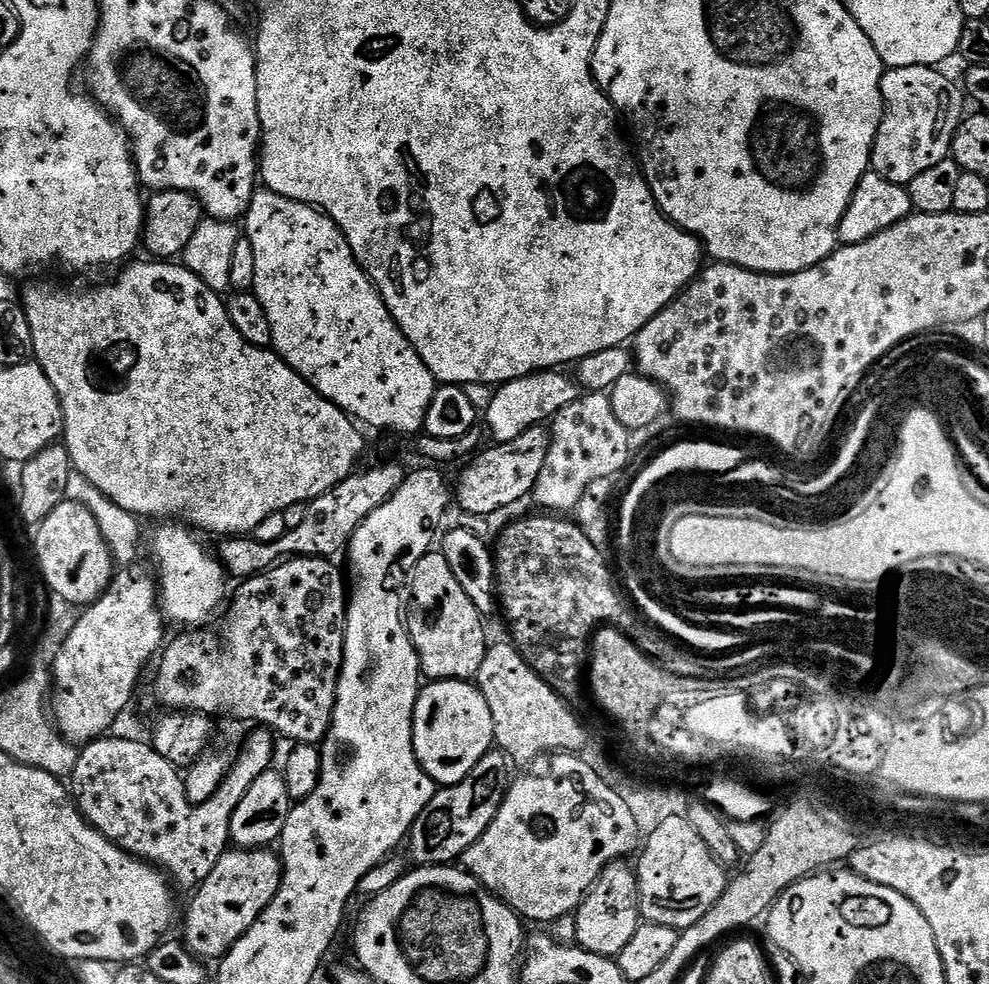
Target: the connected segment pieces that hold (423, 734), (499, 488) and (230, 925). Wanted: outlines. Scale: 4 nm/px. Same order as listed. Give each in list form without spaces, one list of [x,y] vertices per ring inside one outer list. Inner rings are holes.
[[[437,680],[425,683],[421,687],[420,697],[412,715],[412,745],[418,762],[437,785],[447,786],[462,782],[462,778],[466,778],[466,774],[474,770],[479,760],[487,752],[493,751],[495,739],[494,718],[490,718],[490,706],[486,706],[486,698],[482,698],[475,683],[463,680]]]
[[[537,426],[528,428],[510,442],[493,443],[492,448],[485,447],[475,453],[463,465],[465,468],[461,470],[456,484],[454,480],[455,503],[460,503],[461,510],[472,516],[492,516],[518,503],[523,496],[525,499],[538,482],[538,474],[542,474],[542,462],[546,460],[549,439],[549,429]]]
[[[237,848],[224,852],[218,866],[195,889],[192,905],[184,916],[182,943],[193,956],[205,962],[219,961],[270,906],[280,889],[284,866],[275,851],[268,848]]]

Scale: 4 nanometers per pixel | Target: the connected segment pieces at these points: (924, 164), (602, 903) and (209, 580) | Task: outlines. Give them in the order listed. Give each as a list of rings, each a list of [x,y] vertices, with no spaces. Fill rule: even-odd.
[[[906,66],[887,69],[880,83],[884,117],[872,147],[871,171],[895,184],[908,185],[918,174],[949,159],[954,134],[966,115],[965,93],[959,83],[951,84],[935,67]]]
[[[628,862],[607,864],[594,886],[585,894],[584,901],[576,908],[576,939],[579,947],[590,950],[590,954],[619,957],[622,946],[634,938],[640,929],[640,891],[636,881],[636,869]]]
[[[164,522],[161,524],[164,524],[164,525],[162,525],[161,528],[157,530],[156,537],[154,537],[152,540],[152,556],[154,559],[157,560],[157,564],[156,564],[157,569],[155,568],[155,571],[158,573],[158,599],[160,602],[161,609],[162,609],[165,617],[167,617],[167,619],[169,621],[171,621],[171,623],[173,620],[173,622],[176,624],[188,624],[188,625],[184,625],[184,626],[207,625],[204,623],[206,623],[207,620],[210,619],[211,616],[214,615],[215,612],[219,610],[220,603],[222,603],[221,608],[222,608],[222,605],[225,603],[226,592],[225,592],[225,596],[224,596],[224,576],[226,577],[226,569],[225,569],[223,563],[221,563],[221,561],[219,559],[217,559],[217,557],[215,555],[213,555],[213,553],[212,553],[212,556],[213,556],[212,557],[211,554],[208,553],[207,550],[204,549],[202,545],[200,545],[200,540],[198,537],[196,537],[199,535],[197,535],[197,533],[195,531],[193,531],[193,529],[191,527],[185,526],[183,523],[180,523],[180,522]]]

